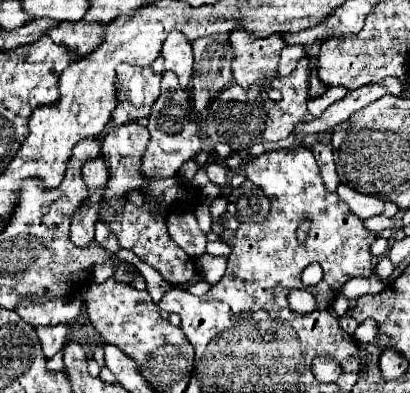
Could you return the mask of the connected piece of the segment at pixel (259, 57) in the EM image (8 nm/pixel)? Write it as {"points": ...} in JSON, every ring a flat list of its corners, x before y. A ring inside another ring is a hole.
{"points":[[245,30,231,32,231,46,235,50,233,62,233,78,243,90,257,84,263,84,271,100,279,100,279,90,271,88,271,80,277,76,279,68,279,54,287,46,279,34,271,38,253,38]]}

